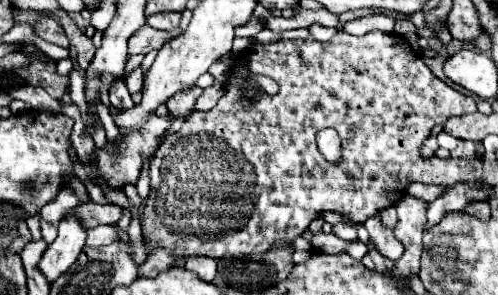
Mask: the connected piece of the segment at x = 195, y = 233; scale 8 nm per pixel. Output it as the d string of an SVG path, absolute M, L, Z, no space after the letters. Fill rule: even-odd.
M370 31L364 37L354 37L348 33L340 33L340 39L330 39L326 43L316 41L312 37L308 39L298 39L298 41L278 41L278 43L270 43L270 45L256 45L252 49L252 53L248 53L244 57L244 61L238 61L228 85L226 85L226 95L218 101L218 105L208 111L208 113L194 113L190 115L182 129L168 135L164 139L164 143L160 145L160 149L156 151L156 155L150 161L150 195L146 199L144 205L144 219L142 219L142 239L146 245L146 253L154 253L158 247L166 249L176 261L184 261L188 257L210 257L210 259L242 259L244 255L258 255L258 253L266 253L274 241L284 239L284 241L294 241L296 237L300 237L306 227L310 225L312 219L320 217L326 211L336 211L336 213L346 213L350 215L354 221L364 223L366 219L370 219L372 215L380 213L386 207L392 207L394 203L398 203L398 199L402 197L402 193L406 191L406 187L414 181L418 183L430 183L430 185L442 185L442 187L452 187L456 183L478 183L482 179L482 161L478 159L422 159L420 157L420 143L424 139L428 139L432 127L442 125L446 119L450 117L460 117L466 113L476 113L476 101L470 95L462 95L458 91L454 91L452 87L448 87L444 81L440 81L430 69L428 65L422 61L422 57L418 53L414 53L414 49L408 45L408 41L402 37L398 37L396 33L384 33L384 31ZM256 75L266 75L272 77L274 81L278 81L280 91L276 97L270 97L266 93L262 93L258 99L252 101L252 109L244 111L238 105L238 97L244 97L244 89L246 87L258 87L254 77ZM322 127L334 127L340 135L340 141L344 145L344 159L340 163L328 163L324 159L324 155L318 151L316 145L316 133Z

